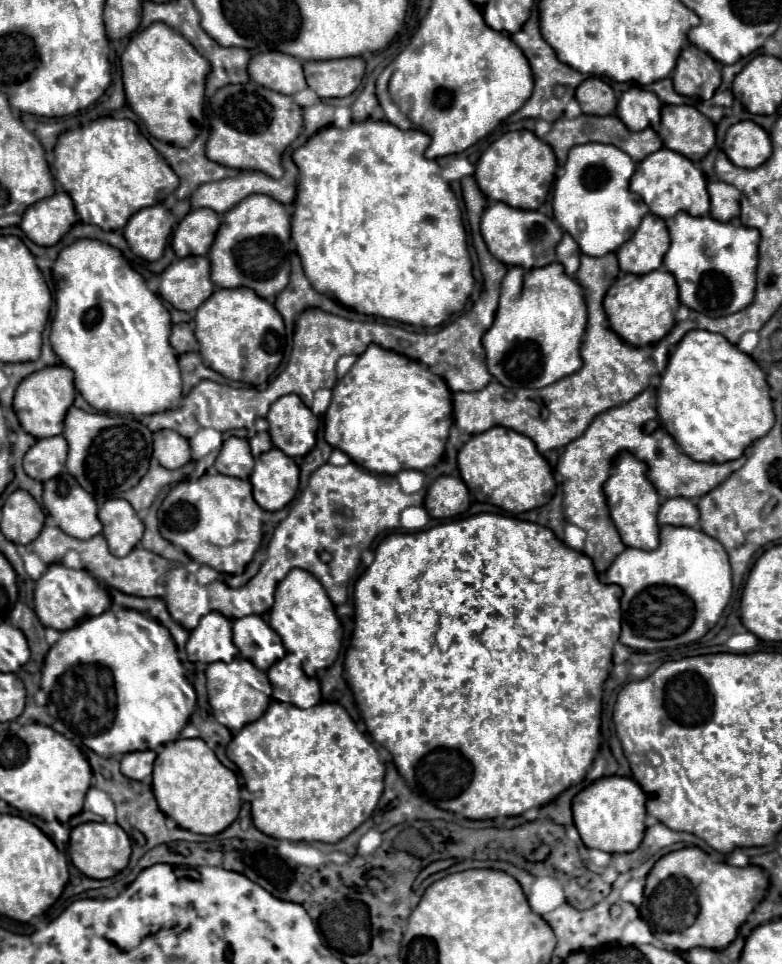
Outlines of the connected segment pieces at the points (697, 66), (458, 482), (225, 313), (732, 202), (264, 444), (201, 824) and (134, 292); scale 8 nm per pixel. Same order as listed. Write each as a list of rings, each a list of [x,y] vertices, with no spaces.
[[[686,46],[676,60],[672,82],[682,96],[710,100],[720,86],[720,70],[714,58],[694,46]]]
[[[440,476],[428,488],[424,508],[430,518],[452,518],[470,508],[470,494],[462,478]]]
[[[218,288],[198,310],[194,334],[206,366],[228,380],[240,380],[252,386],[266,384],[282,360],[284,322],[278,310],[250,288]]]
[[[710,182],[710,216],[720,222],[734,222],[740,216],[740,192],[726,182]]]
[[[258,432],[254,438],[250,438],[250,448],[252,448],[252,456],[254,458],[258,458],[262,452],[270,450],[272,442],[270,442],[268,432]]]
[[[202,738],[174,740],[160,748],[154,762],[154,796],[158,808],[178,826],[196,834],[218,834],[228,828],[240,812],[240,786],[232,770],[228,770]]]
[[[82,238],[60,250],[52,274],[56,280],[56,314],[52,318],[50,344],[60,362],[74,372],[74,386],[82,398],[98,412],[134,416],[178,408],[182,404],[182,376],[178,356],[170,346],[170,314],[122,252],[106,242]]]

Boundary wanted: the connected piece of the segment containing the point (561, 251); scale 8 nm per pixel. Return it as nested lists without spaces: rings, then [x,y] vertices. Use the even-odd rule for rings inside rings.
[[[564,234],[562,242],[556,246],[556,260],[564,266],[568,276],[576,274],[576,270],[580,266],[580,256],[582,256],[582,252],[580,252],[578,244],[574,242],[574,238],[570,234]]]

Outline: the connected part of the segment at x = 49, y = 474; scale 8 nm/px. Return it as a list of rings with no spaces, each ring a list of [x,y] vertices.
[[[64,436],[38,440],[24,456],[24,470],[30,478],[46,482],[60,474],[68,454],[68,444]]]

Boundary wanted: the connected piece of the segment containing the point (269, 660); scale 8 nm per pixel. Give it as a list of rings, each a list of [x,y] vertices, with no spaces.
[[[256,614],[234,620],[232,630],[234,644],[238,646],[240,654],[254,662],[254,666],[260,670],[268,670],[274,662],[286,656],[282,638]]]

